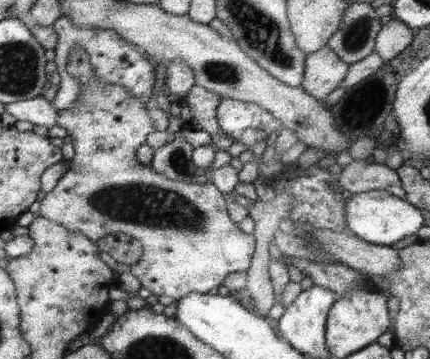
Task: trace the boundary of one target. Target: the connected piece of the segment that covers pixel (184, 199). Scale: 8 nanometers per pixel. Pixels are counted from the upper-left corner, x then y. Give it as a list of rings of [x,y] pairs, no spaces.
[[[74,45],[68,50],[65,71],[81,85],[81,95],[74,107],[56,112],[57,125],[72,138],[74,155],[54,188],[45,193],[36,215],[60,224],[70,232],[82,233],[91,242],[110,233],[125,233],[137,238],[142,245],[142,255],[132,265],[118,263],[102,252],[98,253],[98,257],[116,273],[132,274],[140,282],[140,287],[152,295],[166,295],[172,297],[173,301],[190,291],[200,294],[214,292],[222,285],[224,278],[234,276],[238,271],[246,271],[254,253],[255,239],[252,234],[240,231],[230,220],[221,191],[211,182],[172,181],[156,173],[149,165],[136,161],[136,149],[144,145],[146,135],[154,131],[145,105],[134,100],[126,88],[110,86],[94,79],[88,54],[80,46]]]

